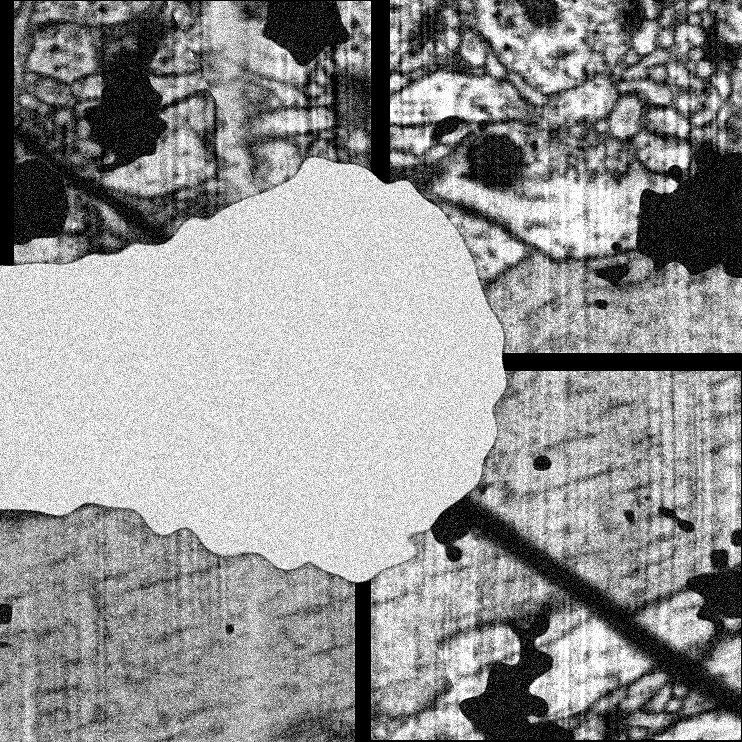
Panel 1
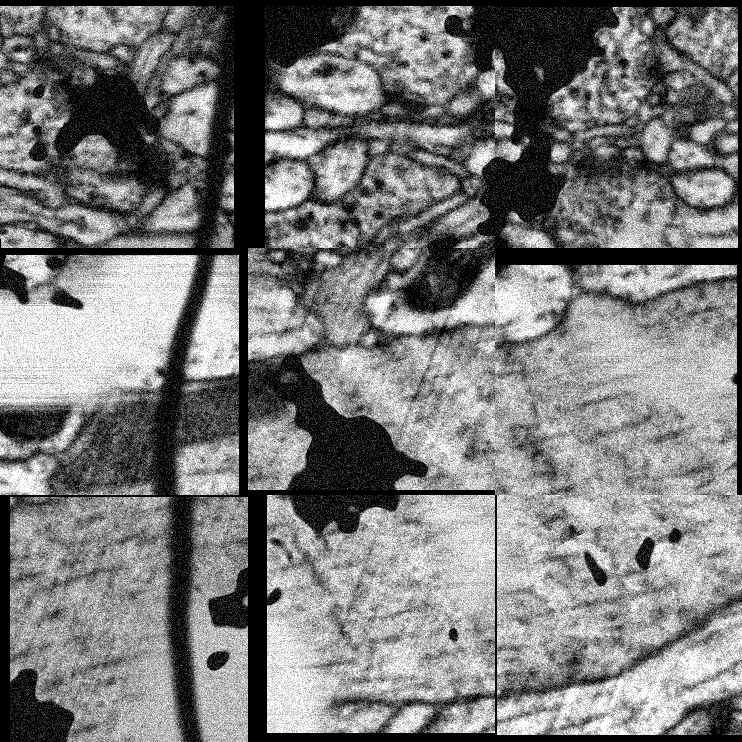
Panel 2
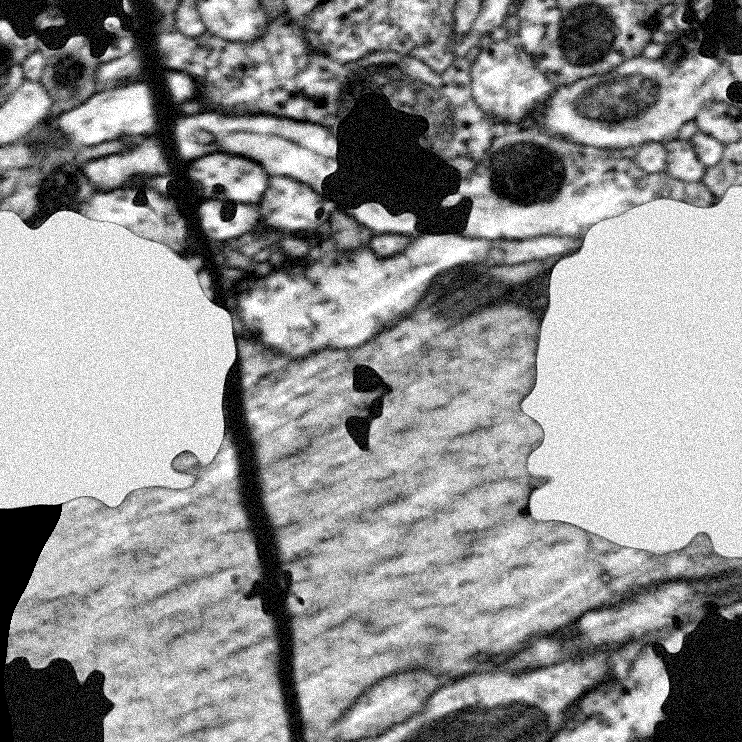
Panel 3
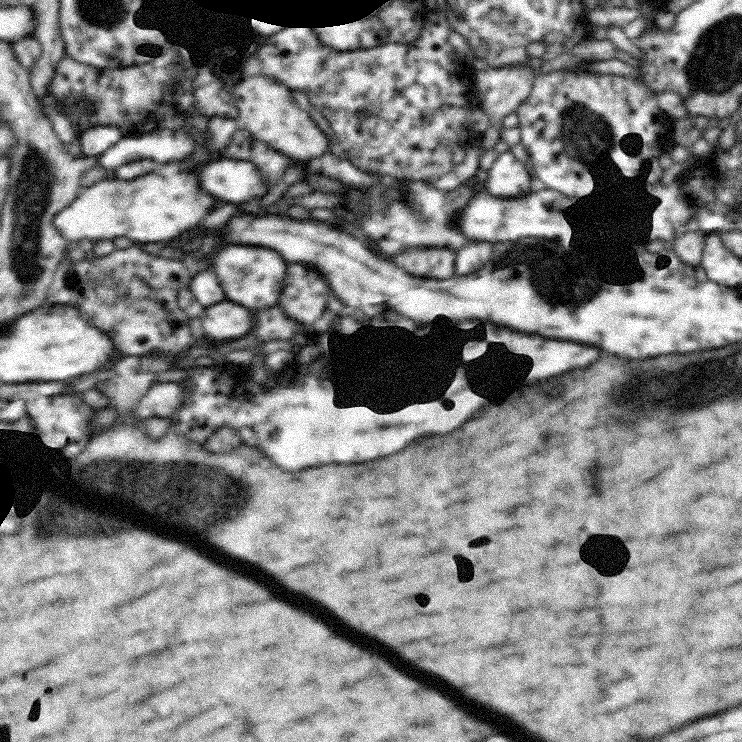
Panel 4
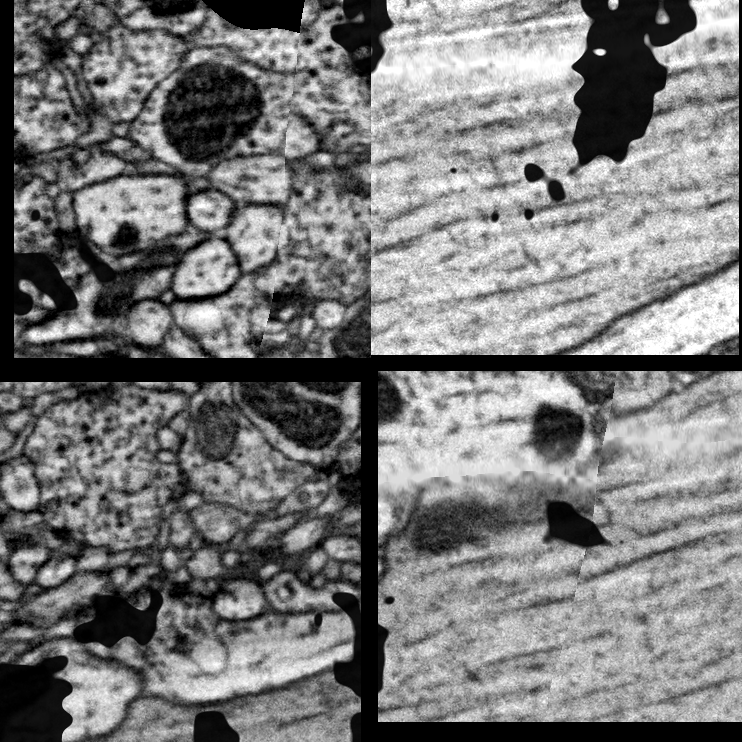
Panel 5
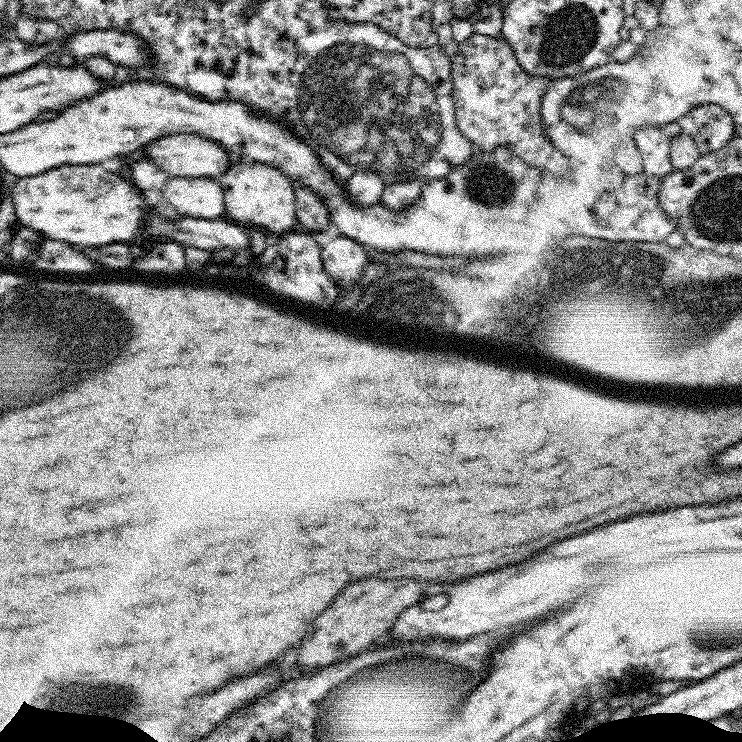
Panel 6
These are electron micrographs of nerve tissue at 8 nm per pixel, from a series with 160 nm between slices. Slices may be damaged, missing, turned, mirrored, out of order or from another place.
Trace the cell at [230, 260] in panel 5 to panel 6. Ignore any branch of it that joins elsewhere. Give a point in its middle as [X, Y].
[183, 155]

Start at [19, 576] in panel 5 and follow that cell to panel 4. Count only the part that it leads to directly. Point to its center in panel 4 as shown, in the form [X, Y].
[425, 262]

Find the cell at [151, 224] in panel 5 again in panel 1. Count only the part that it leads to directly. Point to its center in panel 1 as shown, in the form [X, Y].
[168, 151]

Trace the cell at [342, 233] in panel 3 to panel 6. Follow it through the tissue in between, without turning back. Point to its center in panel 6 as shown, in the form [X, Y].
[311, 210]

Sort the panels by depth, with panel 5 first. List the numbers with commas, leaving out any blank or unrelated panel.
5, 2, 1, 4, 3, 6

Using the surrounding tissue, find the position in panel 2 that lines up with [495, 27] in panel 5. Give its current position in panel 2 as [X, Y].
[575, 386]

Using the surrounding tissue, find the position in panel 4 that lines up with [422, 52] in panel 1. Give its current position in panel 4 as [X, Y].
[459, 169]

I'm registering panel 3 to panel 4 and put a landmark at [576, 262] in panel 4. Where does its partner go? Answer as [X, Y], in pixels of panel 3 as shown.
[538, 167]

